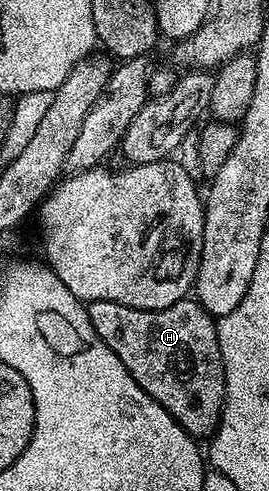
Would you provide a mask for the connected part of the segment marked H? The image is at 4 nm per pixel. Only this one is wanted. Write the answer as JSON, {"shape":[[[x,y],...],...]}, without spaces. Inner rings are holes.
{"shape":[[[195,298],[162,310],[142,310],[109,300],[87,305],[90,326],[126,366],[126,370],[194,438],[211,437],[224,409],[224,367],[218,350],[216,320]]]}

